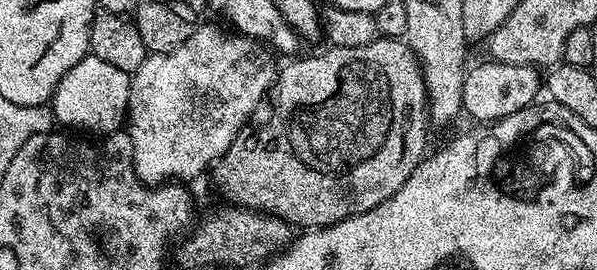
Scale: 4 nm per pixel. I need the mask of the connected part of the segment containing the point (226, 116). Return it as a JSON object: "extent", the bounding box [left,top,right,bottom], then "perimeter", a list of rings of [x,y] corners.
{"extent":[127,23,278,185],"perimeter":[[[208,23],[202,24],[187,40],[175,47],[169,53],[149,53],[136,71],[131,74],[129,82],[129,111],[127,114],[127,132],[133,144],[133,170],[139,175],[144,185],[159,185],[162,183],[189,183],[192,177],[197,177],[201,172],[208,170],[210,166],[231,147],[231,143],[246,128],[245,120],[257,109],[257,104],[266,100],[267,94],[273,88],[277,80],[278,62],[273,62],[274,54],[268,45],[254,41],[252,37],[243,37],[236,31],[224,33]]]}

